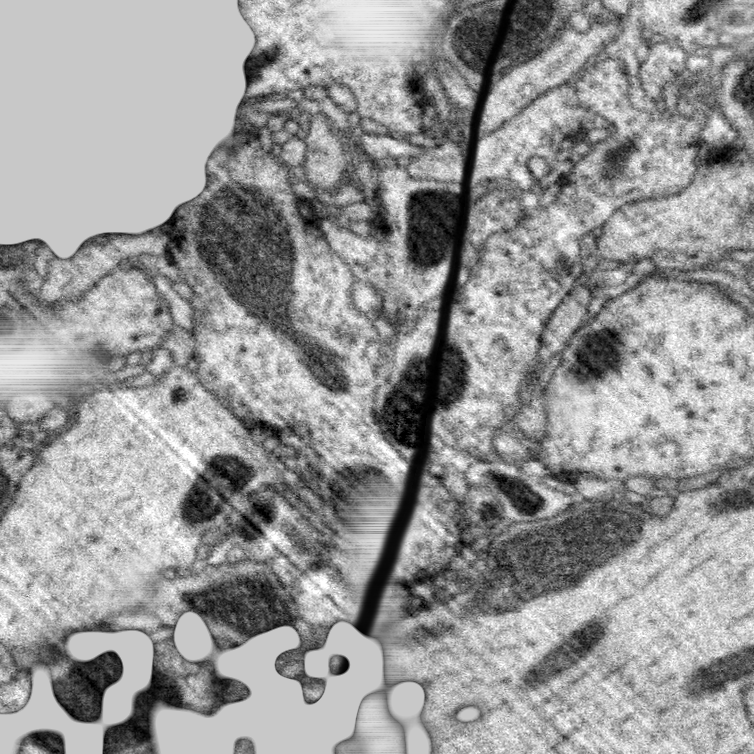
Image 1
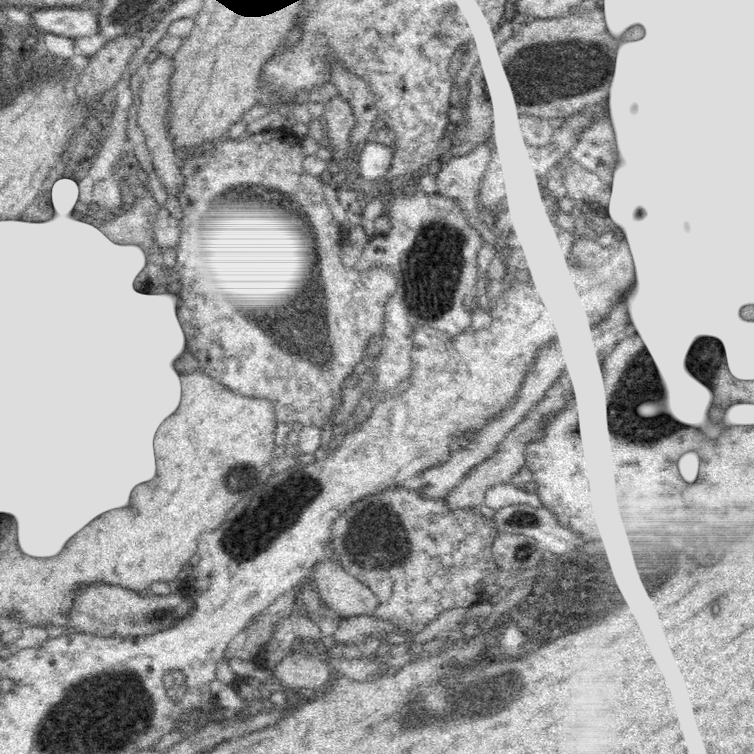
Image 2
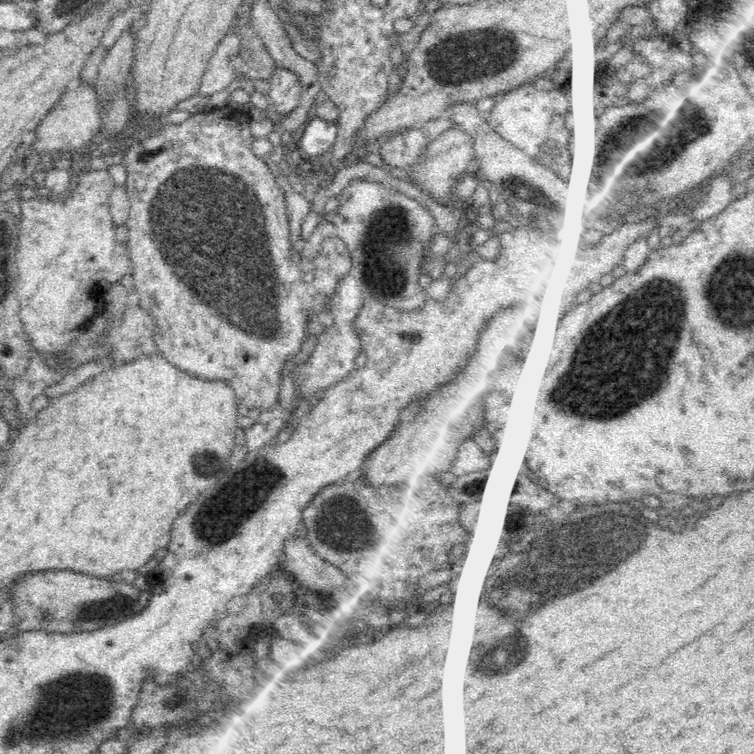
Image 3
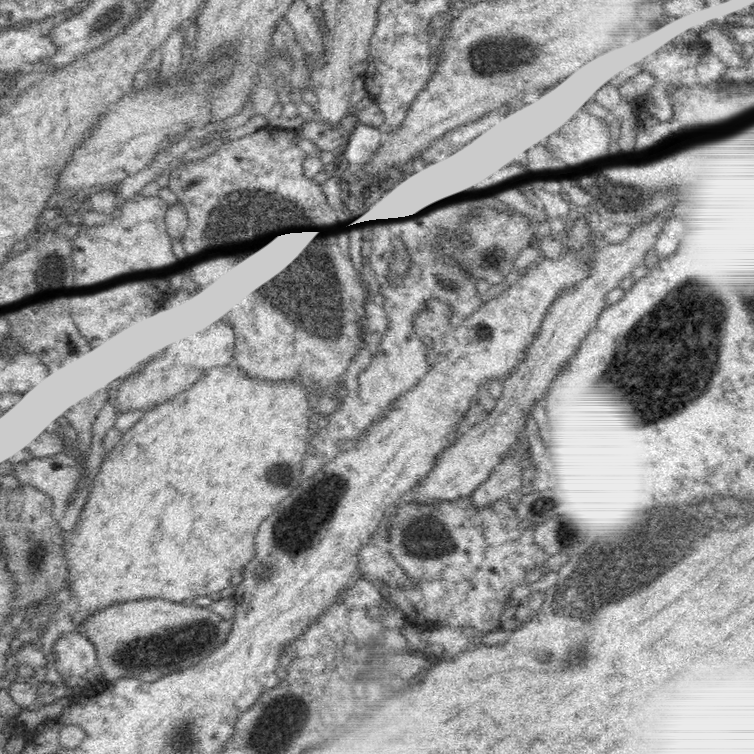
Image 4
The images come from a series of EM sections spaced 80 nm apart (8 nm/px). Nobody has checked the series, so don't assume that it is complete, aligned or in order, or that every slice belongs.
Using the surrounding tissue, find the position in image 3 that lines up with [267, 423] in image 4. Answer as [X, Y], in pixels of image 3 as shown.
[197, 409]

